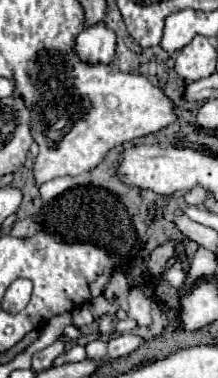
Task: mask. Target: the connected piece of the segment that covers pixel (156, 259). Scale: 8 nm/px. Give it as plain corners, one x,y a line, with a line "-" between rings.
162,242
162,246
156,246
148,256
150,274
154,274
154,276
162,274
164,272
164,264
174,254
174,250
176,250
176,242

